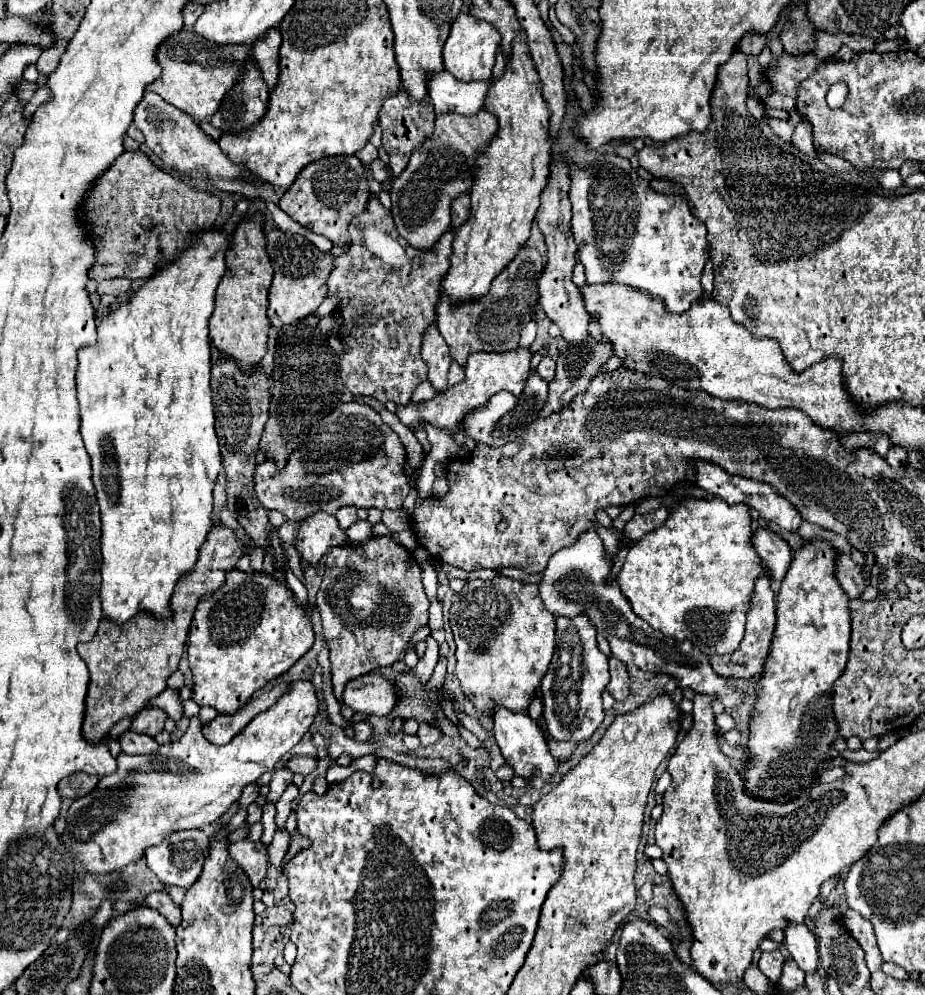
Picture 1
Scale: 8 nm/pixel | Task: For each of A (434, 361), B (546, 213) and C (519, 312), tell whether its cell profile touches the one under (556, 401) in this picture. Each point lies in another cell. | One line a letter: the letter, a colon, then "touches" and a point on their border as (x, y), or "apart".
A: apart
B: touches (577, 342)
C: apart

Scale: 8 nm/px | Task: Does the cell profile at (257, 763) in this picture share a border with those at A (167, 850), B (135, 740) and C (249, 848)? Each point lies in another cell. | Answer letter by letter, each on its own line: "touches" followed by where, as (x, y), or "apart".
A: touches (168, 835)
B: touches (140, 754)
C: apart

